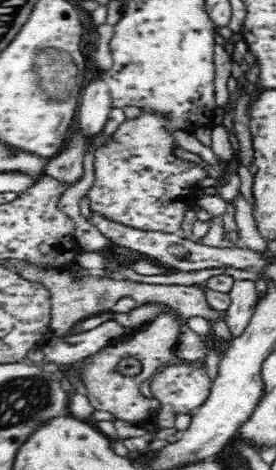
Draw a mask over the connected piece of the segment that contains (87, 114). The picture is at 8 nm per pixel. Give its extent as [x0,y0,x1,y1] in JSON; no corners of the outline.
[78,76,113,137]

